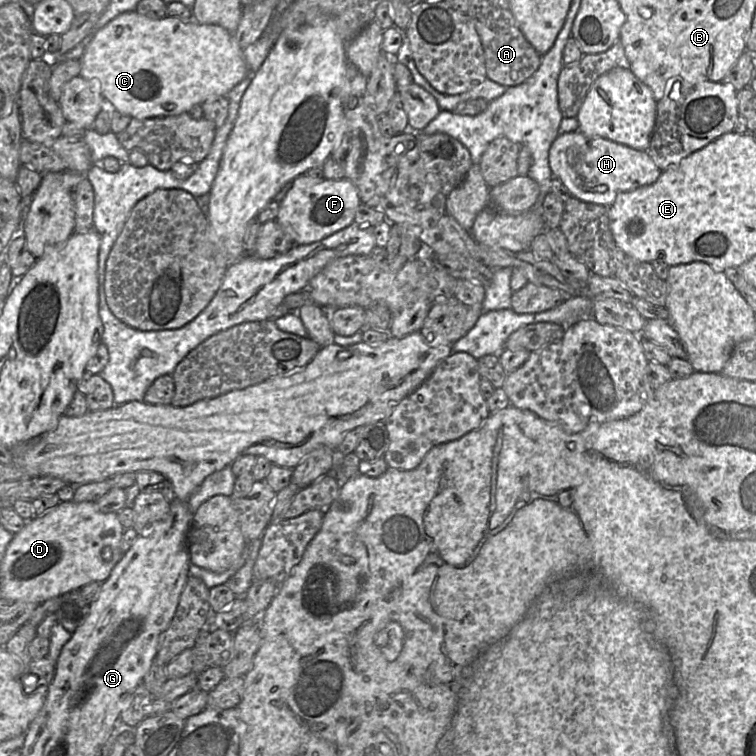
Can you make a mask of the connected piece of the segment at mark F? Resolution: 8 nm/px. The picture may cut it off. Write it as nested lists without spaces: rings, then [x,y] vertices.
[[[299,175],[279,204],[276,222],[295,245],[306,245],[322,240],[347,227],[354,220],[360,199],[356,186],[346,178],[339,180],[313,179]]]

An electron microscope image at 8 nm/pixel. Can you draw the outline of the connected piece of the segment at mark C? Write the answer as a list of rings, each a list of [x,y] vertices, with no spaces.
[[[133,10],[119,14],[104,27],[95,32],[80,58],[81,70],[79,76],[94,83],[103,97],[108,100],[116,110],[129,115],[132,118],[147,119],[176,116],[181,113],[187,113],[191,107],[196,104],[202,104],[210,97],[225,96],[233,87],[240,83],[249,74],[243,55],[243,49],[244,48],[241,48],[236,42],[234,33],[229,33],[218,25],[200,24],[191,17],[189,19],[180,19],[177,17],[166,16],[162,19],[150,19]]]

